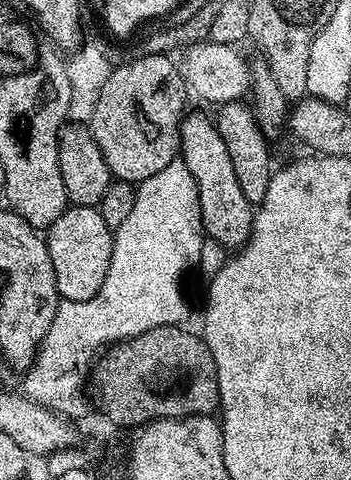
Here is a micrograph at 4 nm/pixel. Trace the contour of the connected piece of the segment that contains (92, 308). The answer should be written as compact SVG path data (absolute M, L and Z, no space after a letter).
M176 157L173 161L169 161L169 165L165 165L165 169L161 169L161 173L153 173L153 177L149 177L144 183L136 186L133 210L131 210L128 219L120 227L114 228L109 269L105 273L105 281L101 285L101 289L97 289L97 293L93 293L93 297L89 297L89 301L69 301L65 299L57 305L56 316L49 326L48 335L44 337L44 341L35 355L35 362L26 369L25 374L22 376L24 377L23 387L21 387L22 394L41 405L45 405L50 411L56 411L58 415L66 415L66 413L71 412L71 416L78 416L78 413L83 411L84 396L79 393L79 387L80 385L85 385L87 360L99 357L104 349L116 343L121 343L124 339L132 339L141 333L149 333L149 329L174 327L184 322L183 318L187 315L187 299L183 296L183 278L190 273L191 266L202 257L203 243L205 244L205 232L203 230L201 201L197 193L197 181L193 181L193 173L189 173L189 165L184 163L182 158Z

